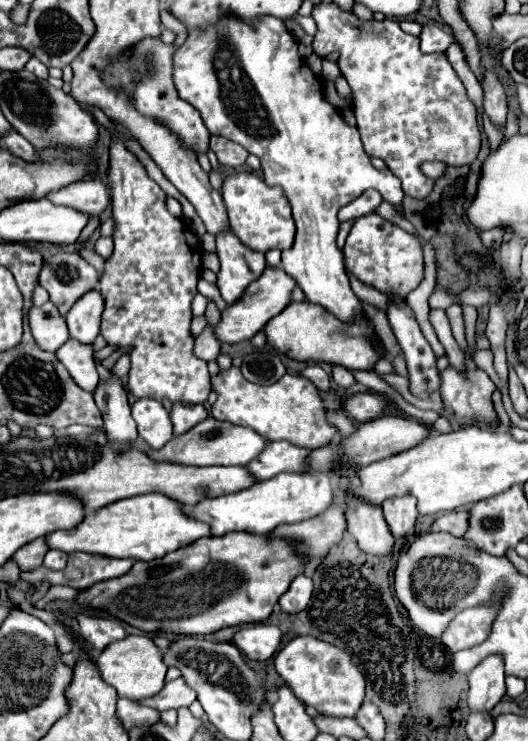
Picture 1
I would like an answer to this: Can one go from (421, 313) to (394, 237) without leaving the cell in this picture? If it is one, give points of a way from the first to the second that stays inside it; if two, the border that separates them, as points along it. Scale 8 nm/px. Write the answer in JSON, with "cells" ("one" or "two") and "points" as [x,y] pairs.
{"cells":"two","points":[[405,298],[406,295],[408,295],[408,293],[411,293],[414,289],[419,288],[421,282],[423,282],[425,277],[425,259],[421,242]]}

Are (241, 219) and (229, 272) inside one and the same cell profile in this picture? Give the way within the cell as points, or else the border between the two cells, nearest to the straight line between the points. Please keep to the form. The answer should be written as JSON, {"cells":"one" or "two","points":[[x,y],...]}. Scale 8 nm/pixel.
{"cells":"two","points":[[231,232],[233,232],[233,234],[238,239],[240,239],[240,241],[242,241],[244,245],[247,245],[250,249],[265,254]]}

